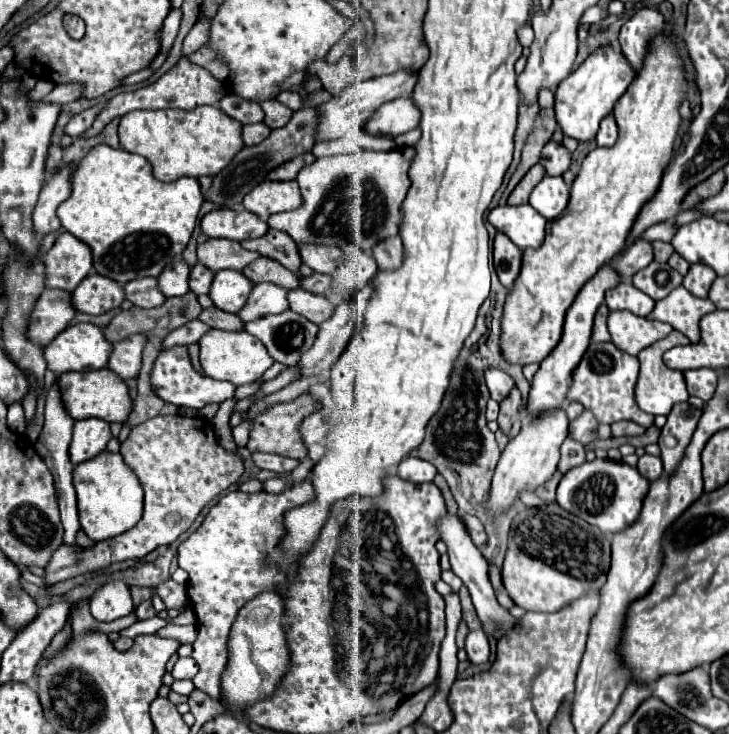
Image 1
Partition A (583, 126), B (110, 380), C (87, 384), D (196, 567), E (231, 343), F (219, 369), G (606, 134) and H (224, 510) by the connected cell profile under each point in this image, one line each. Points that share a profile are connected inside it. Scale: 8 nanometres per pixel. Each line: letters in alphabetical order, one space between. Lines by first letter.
A
B C
D H
E F
G

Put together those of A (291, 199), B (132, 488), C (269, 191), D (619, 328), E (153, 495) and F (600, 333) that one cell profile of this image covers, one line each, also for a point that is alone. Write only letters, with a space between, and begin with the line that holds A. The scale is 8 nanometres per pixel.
A C
B
D
E
F

